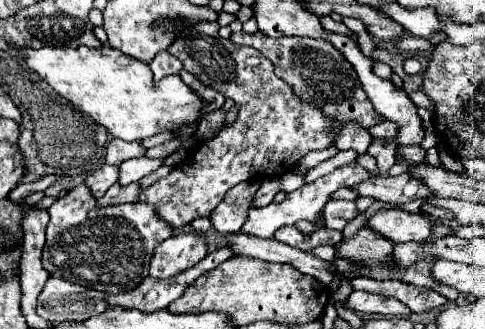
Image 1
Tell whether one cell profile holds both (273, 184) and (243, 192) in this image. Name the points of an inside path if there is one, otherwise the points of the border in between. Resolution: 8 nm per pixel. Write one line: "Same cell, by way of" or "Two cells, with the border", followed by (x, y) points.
Two cells, with the border (253, 207), (254, 194), (257, 192), (257, 189), (259, 189), (259, 187), (262, 185), (262, 179)

